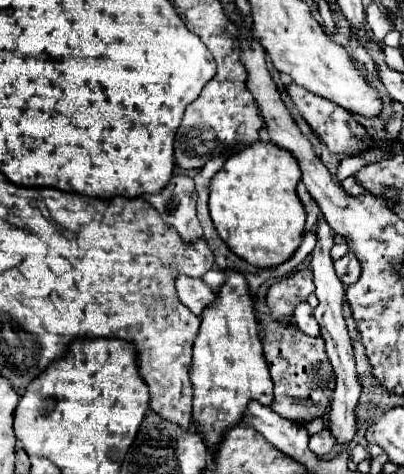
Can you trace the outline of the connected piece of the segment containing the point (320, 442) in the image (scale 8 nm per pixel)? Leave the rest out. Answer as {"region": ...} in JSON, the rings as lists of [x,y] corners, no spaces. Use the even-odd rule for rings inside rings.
{"region":[[[327,428],[321,430],[319,434],[311,436],[311,440],[309,440],[309,450],[319,458],[331,454],[333,448],[335,448],[335,438],[331,438],[331,432]]]}

